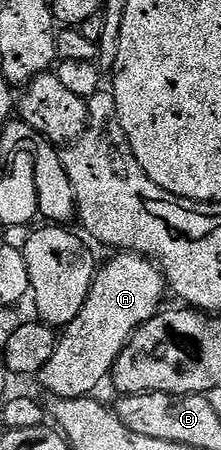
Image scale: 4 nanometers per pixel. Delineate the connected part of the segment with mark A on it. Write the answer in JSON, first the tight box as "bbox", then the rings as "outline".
{"bbox":[39,252,167,398],"outline":[[[117,252],[105,267],[96,271],[87,300],[68,326],[60,331],[57,347],[41,369],[39,381],[47,393],[58,398],[88,398],[101,381],[113,372],[119,352],[140,326],[162,309],[167,283],[156,262],[143,254]]]}

